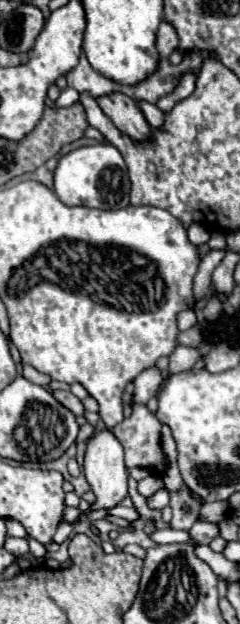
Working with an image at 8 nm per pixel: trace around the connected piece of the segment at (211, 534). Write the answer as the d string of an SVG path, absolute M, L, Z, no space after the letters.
M196 522L190 528L190 536L194 538L196 544L208 544L218 534L220 534L220 530L218 530L218 524L214 524L214 522Z

